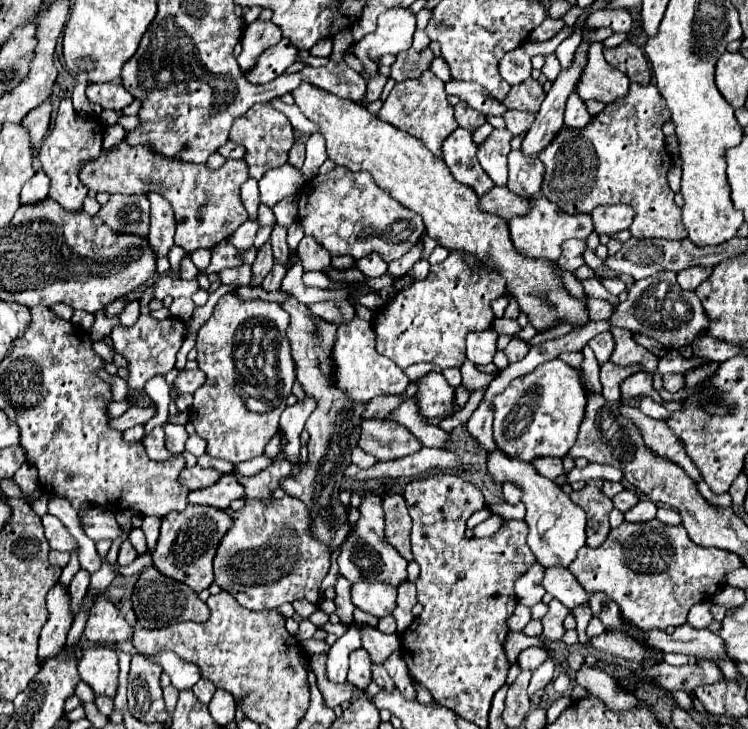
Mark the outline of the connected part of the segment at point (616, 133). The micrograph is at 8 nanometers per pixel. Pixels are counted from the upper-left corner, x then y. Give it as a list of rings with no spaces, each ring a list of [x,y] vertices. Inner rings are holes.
[[[630,83],[626,97],[606,105],[606,109],[592,117],[584,129],[564,127],[554,143],[542,149],[542,155],[538,155],[546,165],[542,195],[570,215],[590,213],[600,205],[624,203],[636,211],[630,225],[632,237],[686,239],[686,227],[680,209],[674,203],[674,191],[666,181],[672,155],[664,147],[662,125],[668,119],[670,109],[654,83]]]

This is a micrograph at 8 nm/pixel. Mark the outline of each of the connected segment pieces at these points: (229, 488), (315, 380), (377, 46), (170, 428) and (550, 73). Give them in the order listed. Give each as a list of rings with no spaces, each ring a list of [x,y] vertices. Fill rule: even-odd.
[[[232,473],[222,475],[214,485],[198,491],[188,493],[188,503],[190,505],[208,505],[208,507],[218,507],[218,509],[228,509],[230,501],[240,499],[244,495],[244,487],[236,481]]]
[[[288,297],[282,307],[290,315],[290,325],[288,325],[288,339],[292,345],[292,357],[296,363],[296,377],[302,385],[302,389],[318,399],[316,411],[310,415],[306,421],[306,431],[310,433],[308,441],[308,461],[300,469],[298,475],[288,475],[282,479],[280,489],[306,503],[312,519],[312,531],[314,539],[322,539],[322,543],[330,545],[330,553],[344,541],[350,529],[348,521],[348,505],[342,505],[338,495],[340,495],[340,483],[344,479],[344,469],[350,465],[350,453],[358,443],[358,433],[362,425],[362,411],[364,403],[352,403],[346,399],[342,391],[338,391],[332,385],[332,361],[330,361],[330,351],[334,345],[334,335],[336,335],[336,325],[322,321],[314,317],[304,303],[300,303],[296,297]]]
[[[392,7],[378,17],[378,25],[370,35],[356,43],[356,57],[366,67],[366,81],[378,73],[378,57],[396,55],[410,49],[416,29],[416,15],[408,7]]]
[[[166,423],[164,431],[166,431],[166,449],[170,453],[182,453],[184,451],[184,443],[188,439],[186,429],[182,425],[170,425],[170,423]]]
[[[548,55],[546,57],[546,65],[542,67],[542,73],[548,77],[548,81],[554,81],[556,77],[558,77],[558,73],[560,73],[560,61],[556,59],[556,55]]]

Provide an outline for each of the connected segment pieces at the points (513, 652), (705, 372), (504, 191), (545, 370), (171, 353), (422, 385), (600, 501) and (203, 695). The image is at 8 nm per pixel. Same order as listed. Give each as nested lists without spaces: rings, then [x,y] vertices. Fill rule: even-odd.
[[[510,631],[510,635],[506,637],[506,657],[510,659],[510,665],[516,663],[516,657],[518,657],[520,651],[524,651],[526,647],[532,646],[541,646],[548,651],[538,637],[528,637],[528,635],[524,635],[524,633],[512,633],[512,631]]]
[[[714,363],[712,365],[706,365],[706,367],[698,367],[696,371],[690,371],[685,376],[685,387],[694,387],[696,383],[702,383],[704,379],[708,379],[710,375],[714,375],[714,371],[720,367],[720,363]]]
[[[492,187],[488,195],[482,195],[478,199],[478,207],[482,207],[482,211],[486,213],[500,215],[506,221],[518,215],[526,215],[526,211],[530,209],[528,199],[510,193],[508,187]]]
[[[552,359],[550,363],[538,365],[532,373],[514,379],[502,393],[498,393],[492,401],[494,407],[494,443],[506,455],[522,459],[524,463],[532,463],[538,457],[564,457],[572,445],[576,443],[578,427],[584,419],[586,409],[586,391],[582,387],[580,375],[574,367],[566,365],[560,359]]]
[[[140,315],[138,323],[130,329],[114,327],[112,335],[110,335],[114,351],[128,359],[128,371],[130,371],[128,385],[136,387],[136,389],[142,389],[154,375],[158,375],[158,373],[166,375],[170,369],[174,369],[176,353],[182,347],[184,337],[186,337],[186,325],[180,319],[166,317],[166,319],[158,321],[152,315]]]
[[[426,373],[418,381],[418,391],[414,395],[420,415],[438,417],[454,407],[454,389],[446,383],[442,373]]]
[[[590,479],[588,485],[582,491],[574,491],[570,499],[586,511],[586,543],[590,547],[600,547],[606,541],[606,535],[610,531],[608,515],[614,509],[612,499],[604,497],[600,493],[602,479]]]
[[[200,679],[200,681],[192,687],[192,691],[194,691],[194,695],[196,695],[202,703],[208,703],[208,701],[212,699],[216,687],[214,687],[214,683],[210,683],[210,681],[206,681],[206,679]]]

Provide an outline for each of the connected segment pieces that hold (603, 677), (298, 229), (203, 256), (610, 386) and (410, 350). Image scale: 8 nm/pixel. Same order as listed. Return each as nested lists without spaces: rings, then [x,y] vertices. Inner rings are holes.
[[[582,665],[576,675],[574,681],[588,689],[592,695],[600,697],[612,711],[626,711],[634,705],[638,705],[638,699],[634,695],[628,695],[624,691],[618,689],[616,679],[610,677],[606,671],[598,669],[598,667],[590,667],[590,665]]]
[[[294,222],[288,227],[287,244],[291,251],[296,251],[300,241],[305,236],[304,230],[300,223]]]
[[[198,249],[198,251],[194,251],[190,257],[192,257],[194,265],[196,265],[200,271],[204,271],[204,269],[210,265],[210,251],[208,251],[208,249]]]
[[[606,363],[600,369],[600,381],[602,381],[602,393],[608,401],[620,401],[620,385],[624,379],[628,379],[630,375],[644,371],[642,365],[616,365],[616,363]]]
[[[452,251],[446,261],[432,265],[424,281],[402,289],[396,299],[388,301],[374,315],[378,327],[376,351],[390,357],[400,369],[426,361],[442,369],[460,367],[466,359],[464,341],[470,331],[484,331],[492,325],[494,313],[490,301],[504,293],[504,281],[486,267],[468,267],[462,261],[462,251]]]

